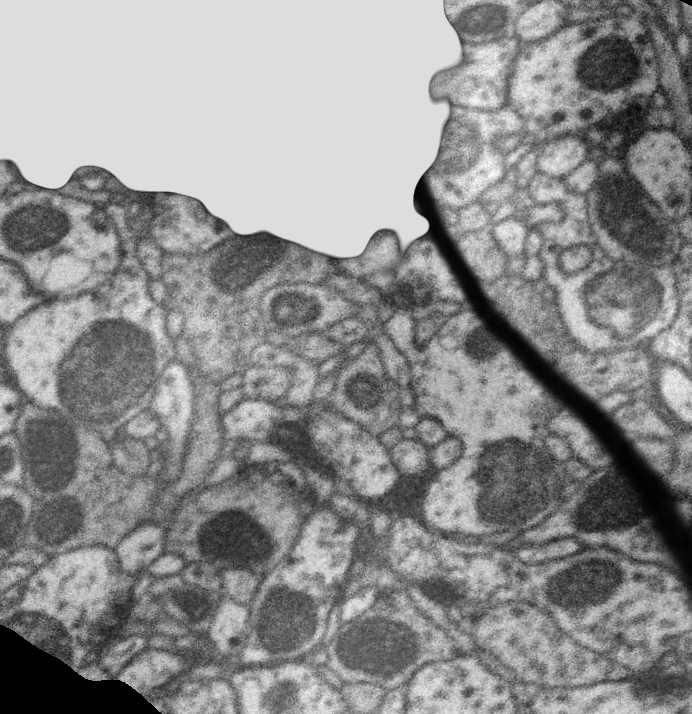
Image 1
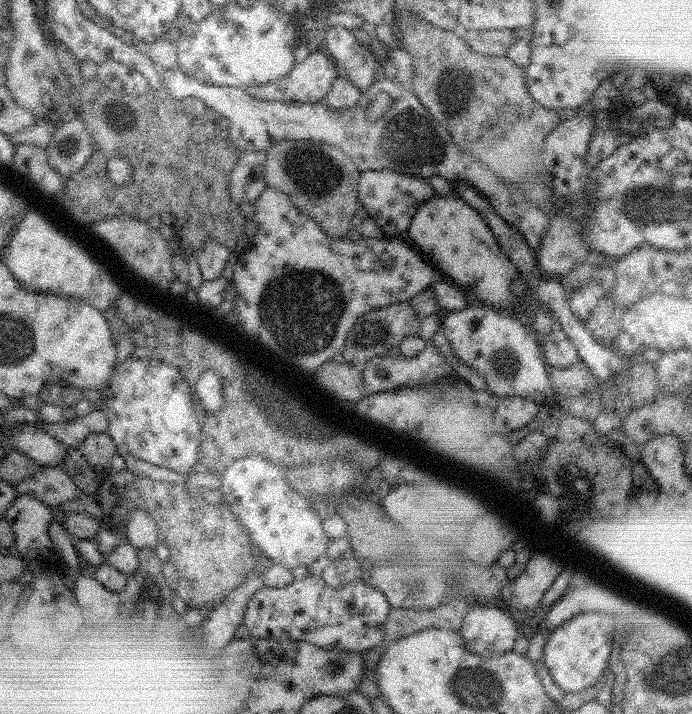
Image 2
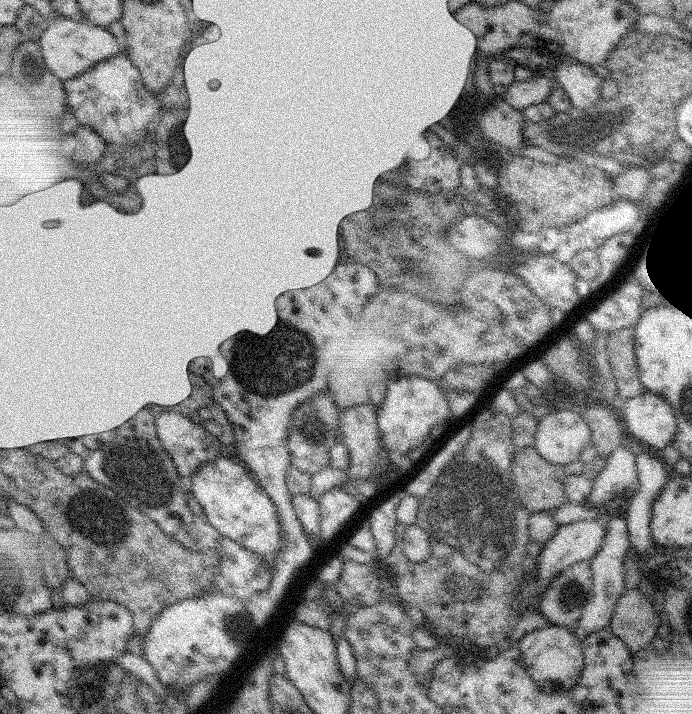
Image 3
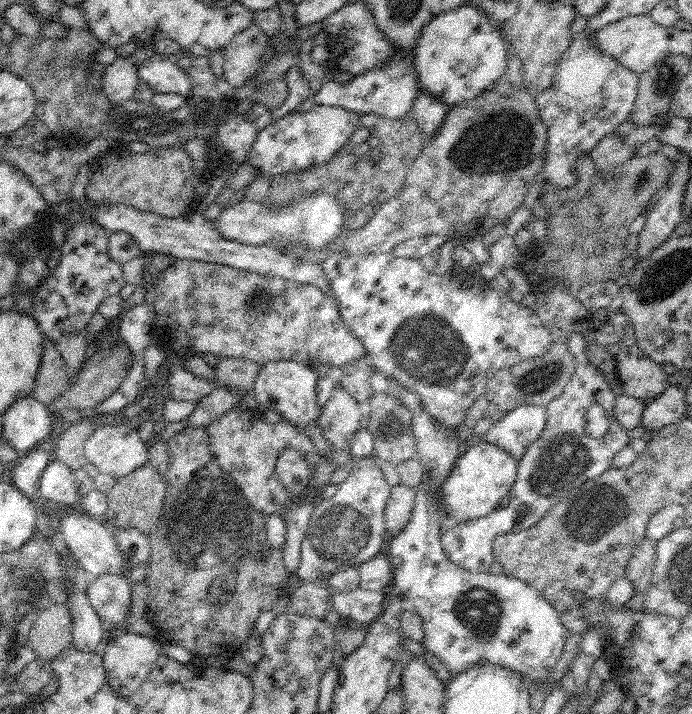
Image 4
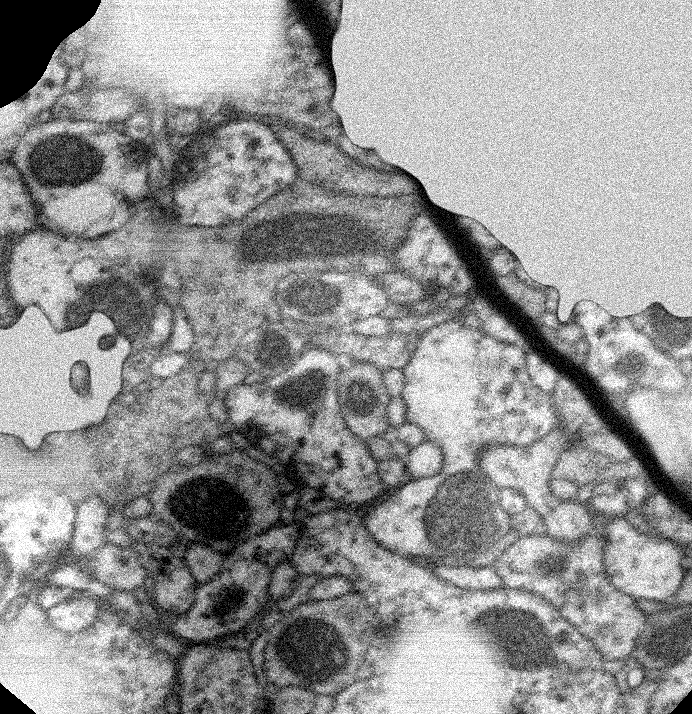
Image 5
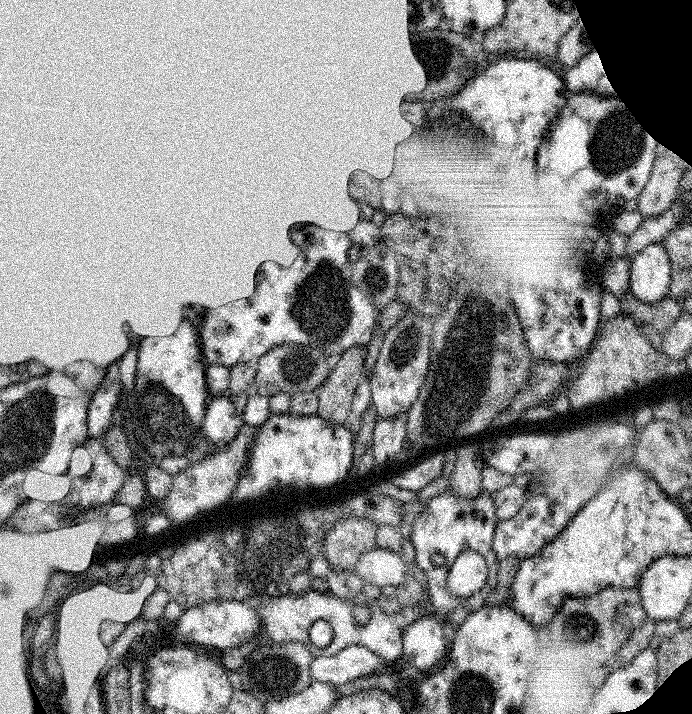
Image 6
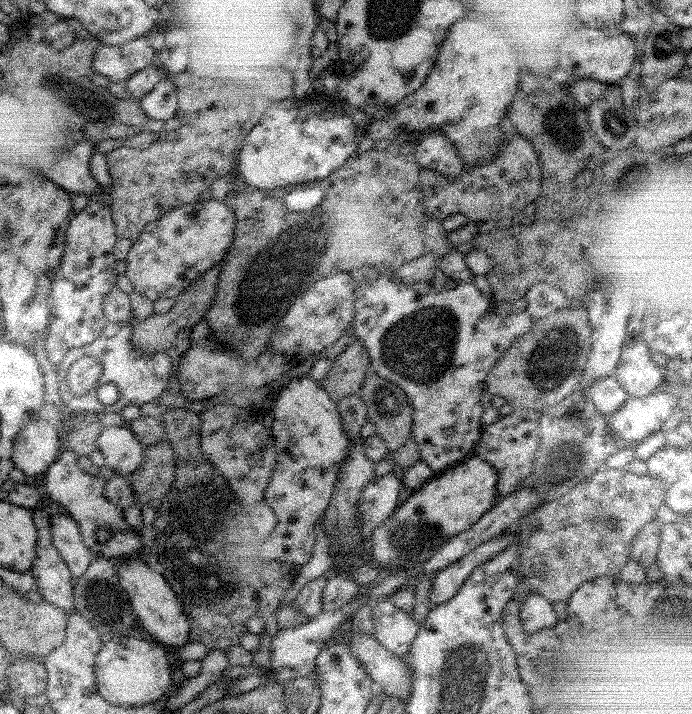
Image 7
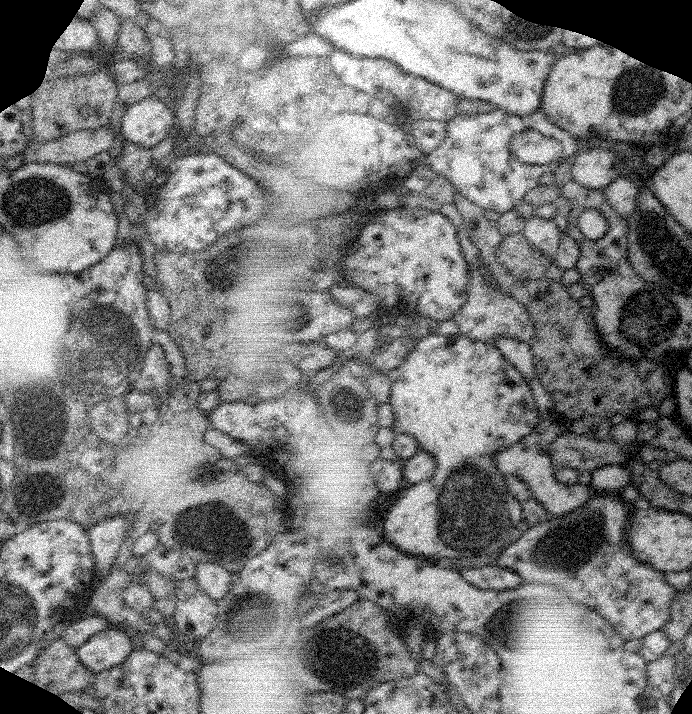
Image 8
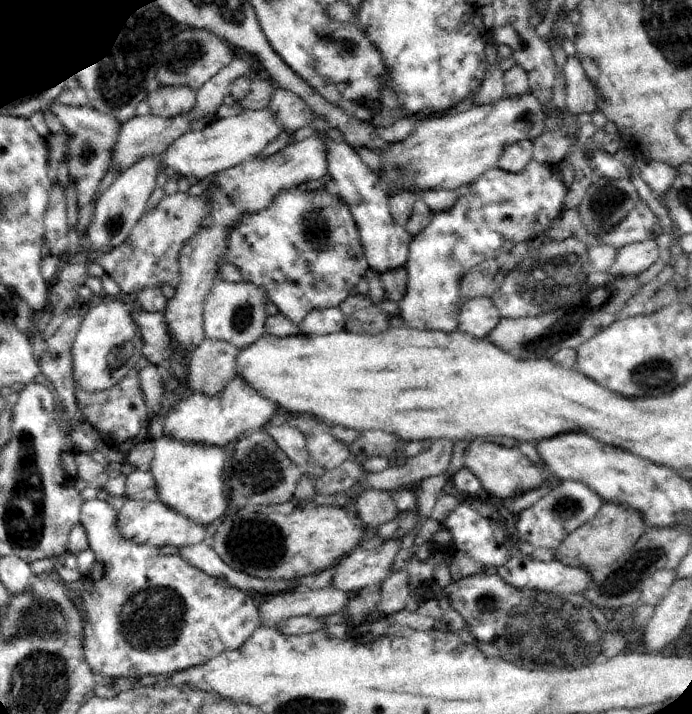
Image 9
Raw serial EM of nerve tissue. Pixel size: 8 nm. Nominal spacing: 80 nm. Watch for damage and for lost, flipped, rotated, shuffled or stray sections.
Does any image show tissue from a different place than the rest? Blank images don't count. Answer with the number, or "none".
9

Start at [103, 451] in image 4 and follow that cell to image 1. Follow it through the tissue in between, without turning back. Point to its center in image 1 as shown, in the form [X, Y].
[512, 233]

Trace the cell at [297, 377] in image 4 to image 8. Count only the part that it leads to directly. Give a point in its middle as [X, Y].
[461, 400]

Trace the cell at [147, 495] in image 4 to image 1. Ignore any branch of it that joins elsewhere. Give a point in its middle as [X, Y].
[479, 254]

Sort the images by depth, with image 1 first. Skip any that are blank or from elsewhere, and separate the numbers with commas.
1, 8, 5, 6, 7, 2, 3, 4

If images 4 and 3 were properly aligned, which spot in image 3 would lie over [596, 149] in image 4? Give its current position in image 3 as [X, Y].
[99, 153]

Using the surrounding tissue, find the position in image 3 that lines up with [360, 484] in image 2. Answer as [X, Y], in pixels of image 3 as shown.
[515, 347]

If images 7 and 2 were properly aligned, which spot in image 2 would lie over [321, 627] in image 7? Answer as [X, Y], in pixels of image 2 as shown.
[600, 367]

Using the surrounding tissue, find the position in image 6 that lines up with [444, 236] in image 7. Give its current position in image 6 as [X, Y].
[398, 221]

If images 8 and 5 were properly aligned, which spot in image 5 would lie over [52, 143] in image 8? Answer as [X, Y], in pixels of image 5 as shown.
[94, 99]

